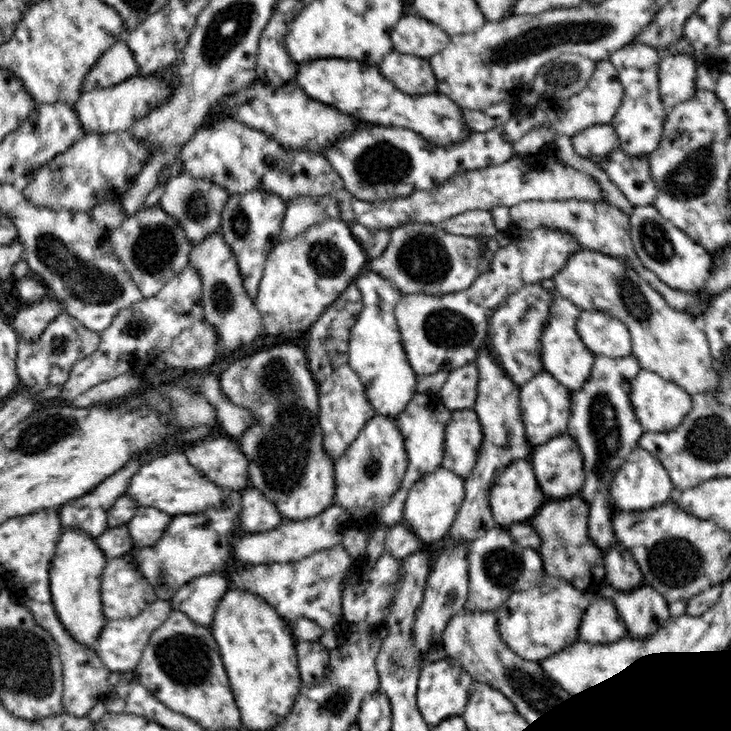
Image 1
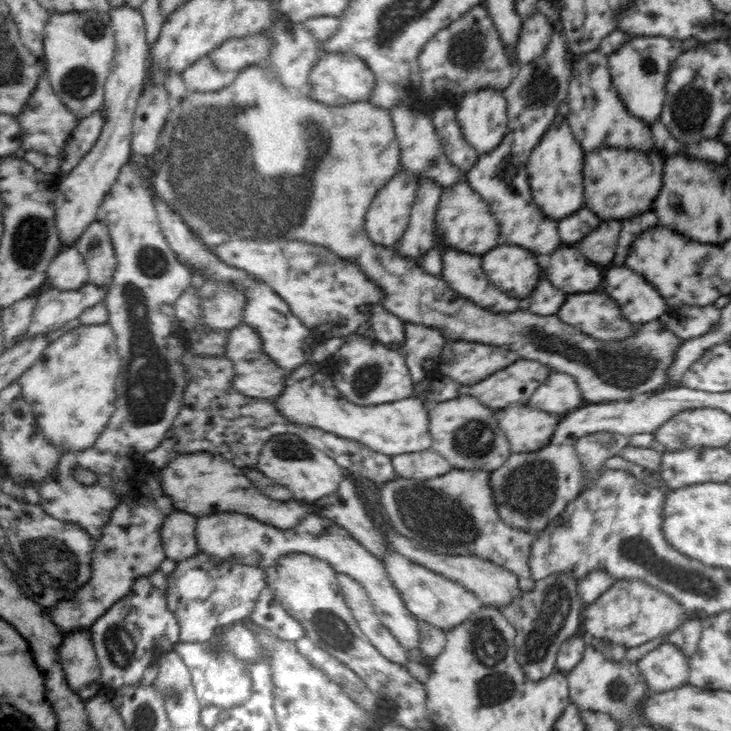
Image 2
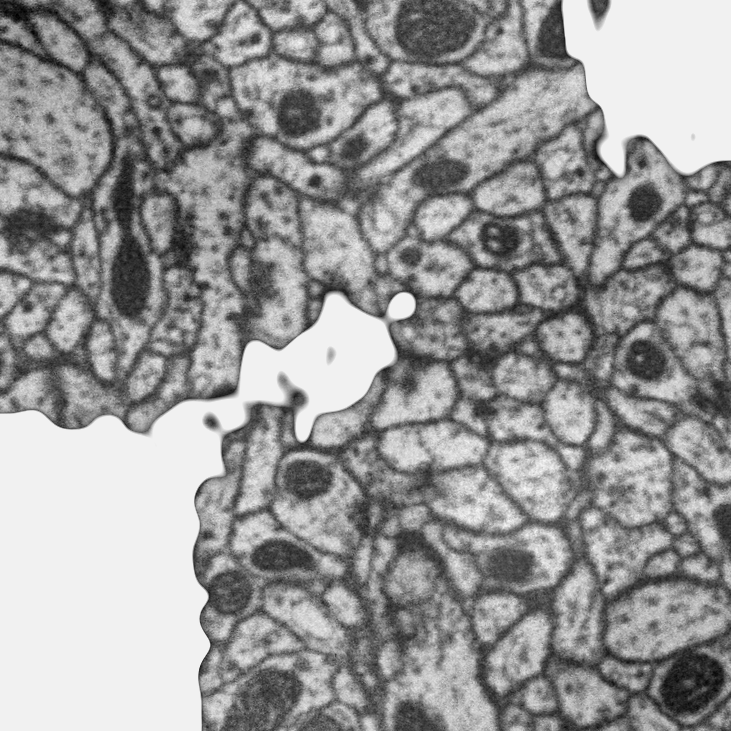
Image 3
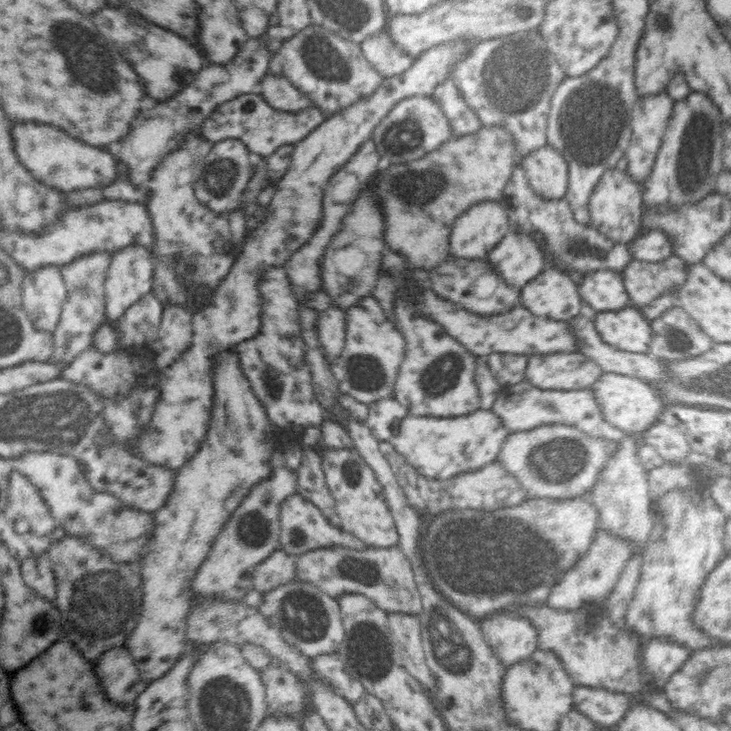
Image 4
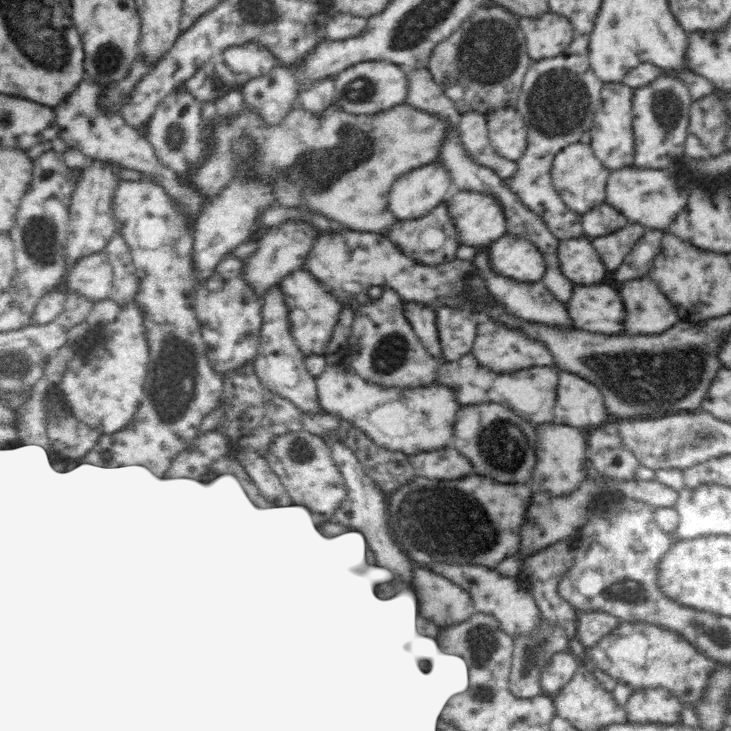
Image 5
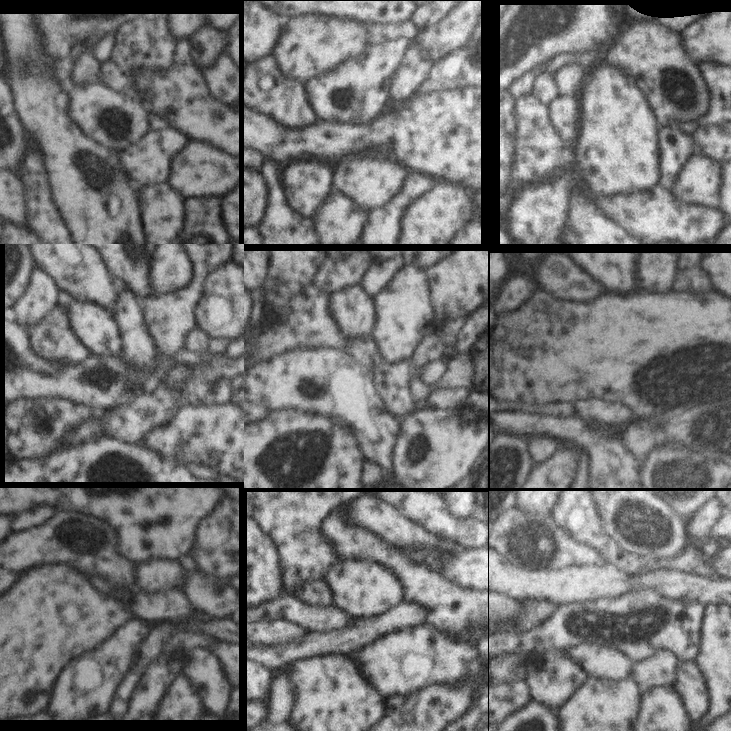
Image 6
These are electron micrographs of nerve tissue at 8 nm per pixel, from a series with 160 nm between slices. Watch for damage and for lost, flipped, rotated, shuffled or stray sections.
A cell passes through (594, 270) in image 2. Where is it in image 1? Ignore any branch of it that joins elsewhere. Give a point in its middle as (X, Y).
(557, 466)

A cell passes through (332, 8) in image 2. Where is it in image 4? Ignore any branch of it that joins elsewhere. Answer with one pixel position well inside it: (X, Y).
(487, 14)

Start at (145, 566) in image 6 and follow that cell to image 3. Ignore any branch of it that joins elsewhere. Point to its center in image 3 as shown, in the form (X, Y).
(160, 214)

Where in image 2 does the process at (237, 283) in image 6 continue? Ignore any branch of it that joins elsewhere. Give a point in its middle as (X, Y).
(463, 222)

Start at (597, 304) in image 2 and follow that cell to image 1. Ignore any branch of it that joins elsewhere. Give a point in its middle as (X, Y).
(516, 496)

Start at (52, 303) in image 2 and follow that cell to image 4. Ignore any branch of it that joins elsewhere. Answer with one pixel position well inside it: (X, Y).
(59, 415)

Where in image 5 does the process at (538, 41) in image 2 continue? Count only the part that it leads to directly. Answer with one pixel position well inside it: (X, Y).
(549, 36)

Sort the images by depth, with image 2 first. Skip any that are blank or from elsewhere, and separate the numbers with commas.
2, 5, 4, 1, 3, 6

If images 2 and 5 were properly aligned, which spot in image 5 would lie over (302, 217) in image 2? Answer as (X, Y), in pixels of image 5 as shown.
(325, 197)

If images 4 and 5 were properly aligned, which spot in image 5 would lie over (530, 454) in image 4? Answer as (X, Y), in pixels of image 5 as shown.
(485, 431)

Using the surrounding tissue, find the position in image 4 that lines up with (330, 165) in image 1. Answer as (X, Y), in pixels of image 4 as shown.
(270, 440)

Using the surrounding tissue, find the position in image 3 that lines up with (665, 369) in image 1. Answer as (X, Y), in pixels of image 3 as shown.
(479, 170)

